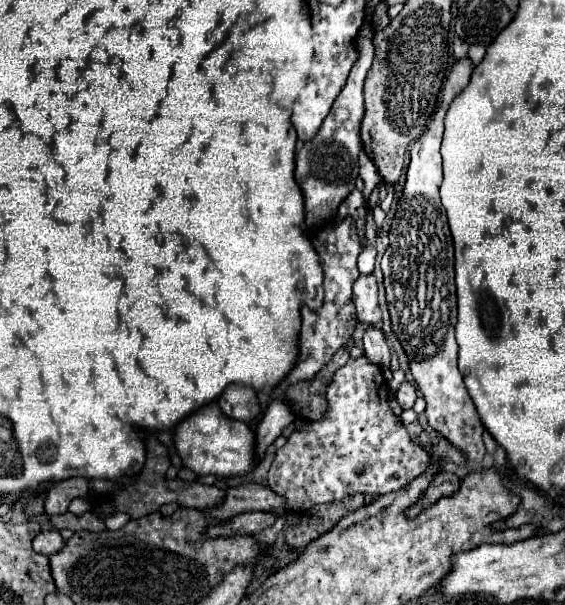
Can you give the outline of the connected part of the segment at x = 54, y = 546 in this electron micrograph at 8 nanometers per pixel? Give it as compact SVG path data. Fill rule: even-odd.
M46 530L46 532L40 532L34 536L32 540L32 546L34 550L38 550L40 554L54 554L58 552L62 546L64 546L64 538L58 534L58 530Z

